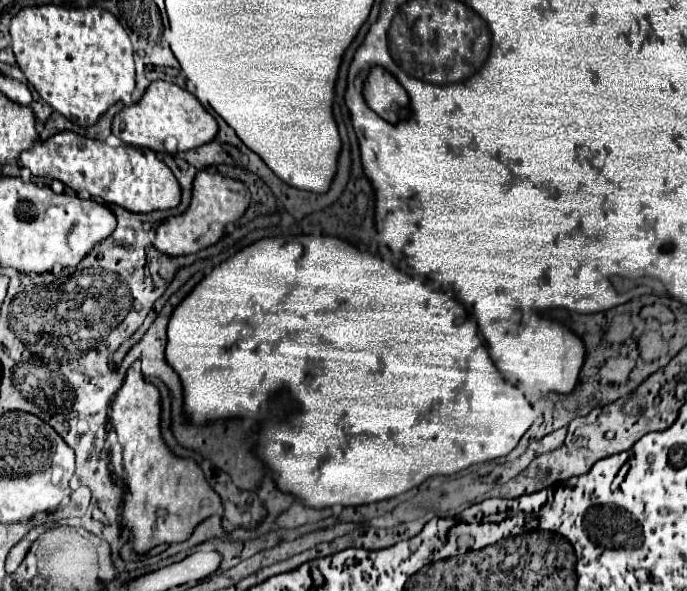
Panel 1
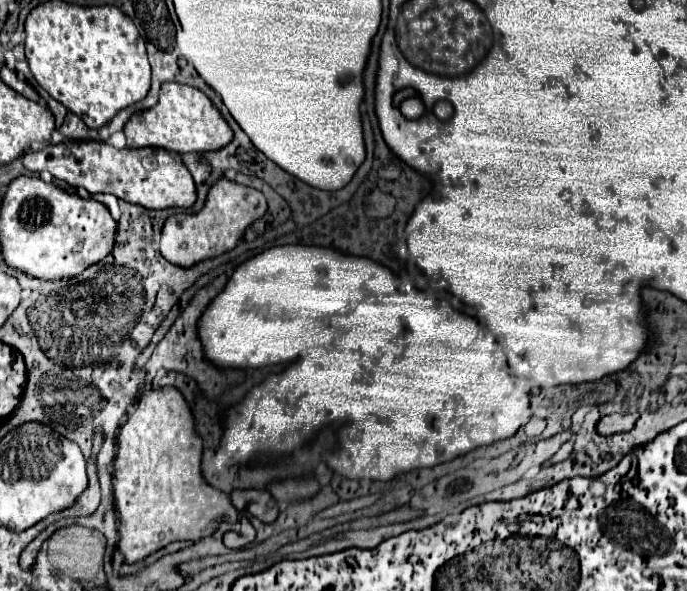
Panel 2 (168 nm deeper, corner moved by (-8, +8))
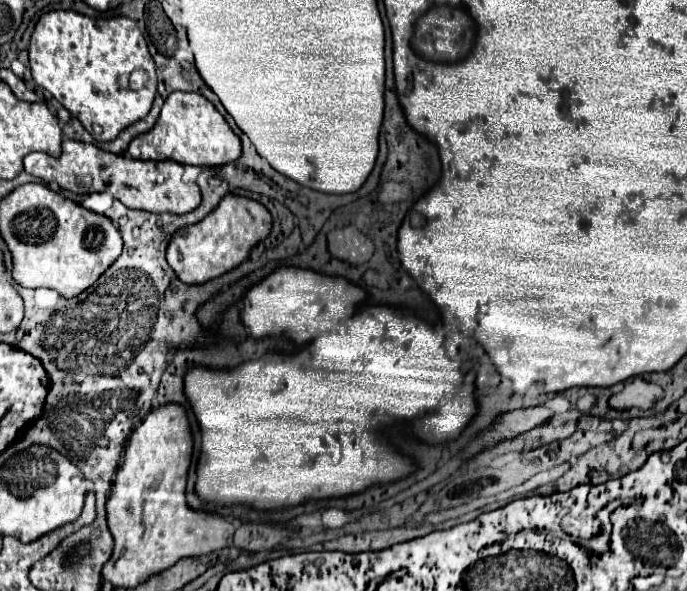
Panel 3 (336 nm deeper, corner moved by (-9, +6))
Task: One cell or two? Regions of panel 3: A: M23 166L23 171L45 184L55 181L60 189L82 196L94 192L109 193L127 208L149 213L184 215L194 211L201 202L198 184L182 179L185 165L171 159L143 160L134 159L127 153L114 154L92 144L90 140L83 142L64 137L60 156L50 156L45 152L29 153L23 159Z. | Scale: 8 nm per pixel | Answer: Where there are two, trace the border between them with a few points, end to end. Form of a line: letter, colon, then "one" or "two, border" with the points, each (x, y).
A: one

